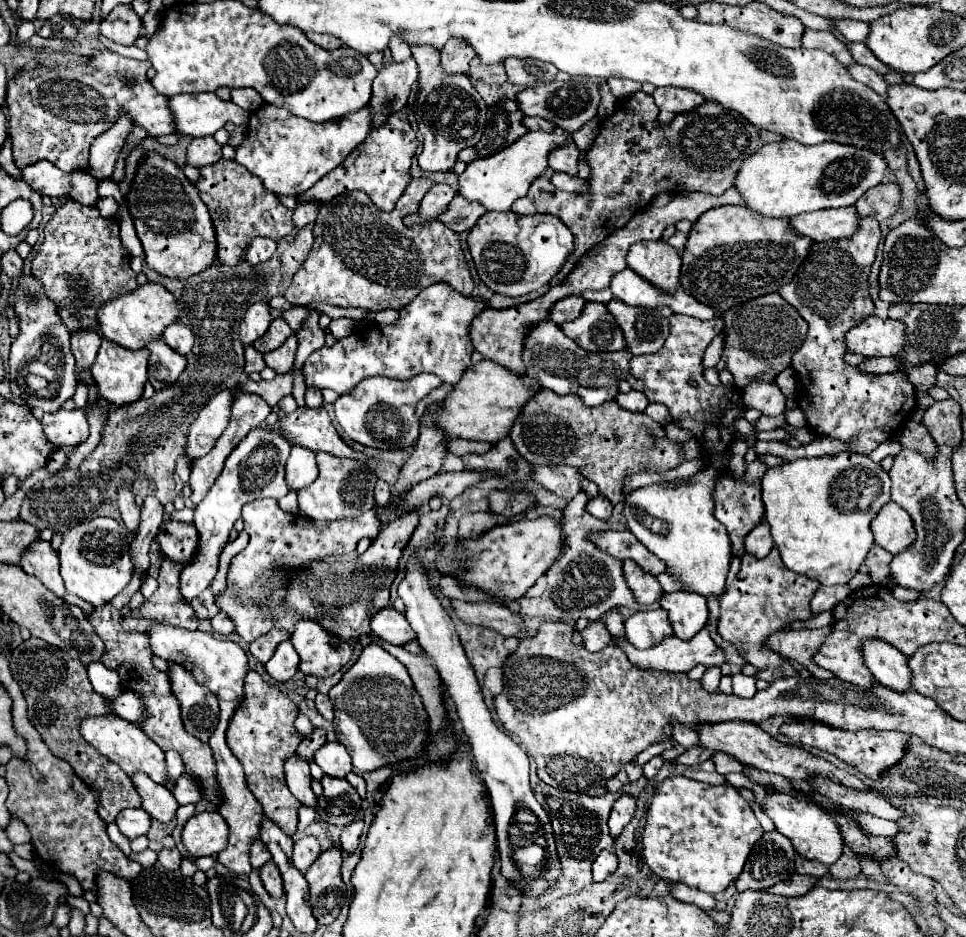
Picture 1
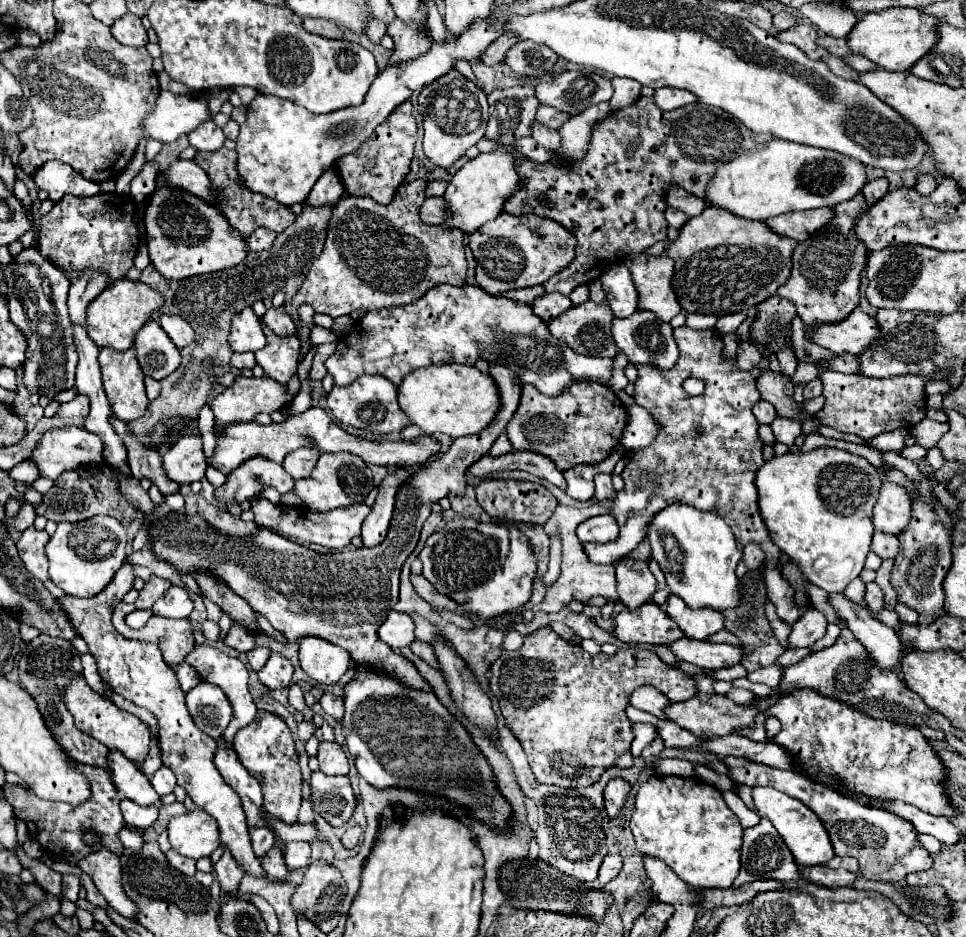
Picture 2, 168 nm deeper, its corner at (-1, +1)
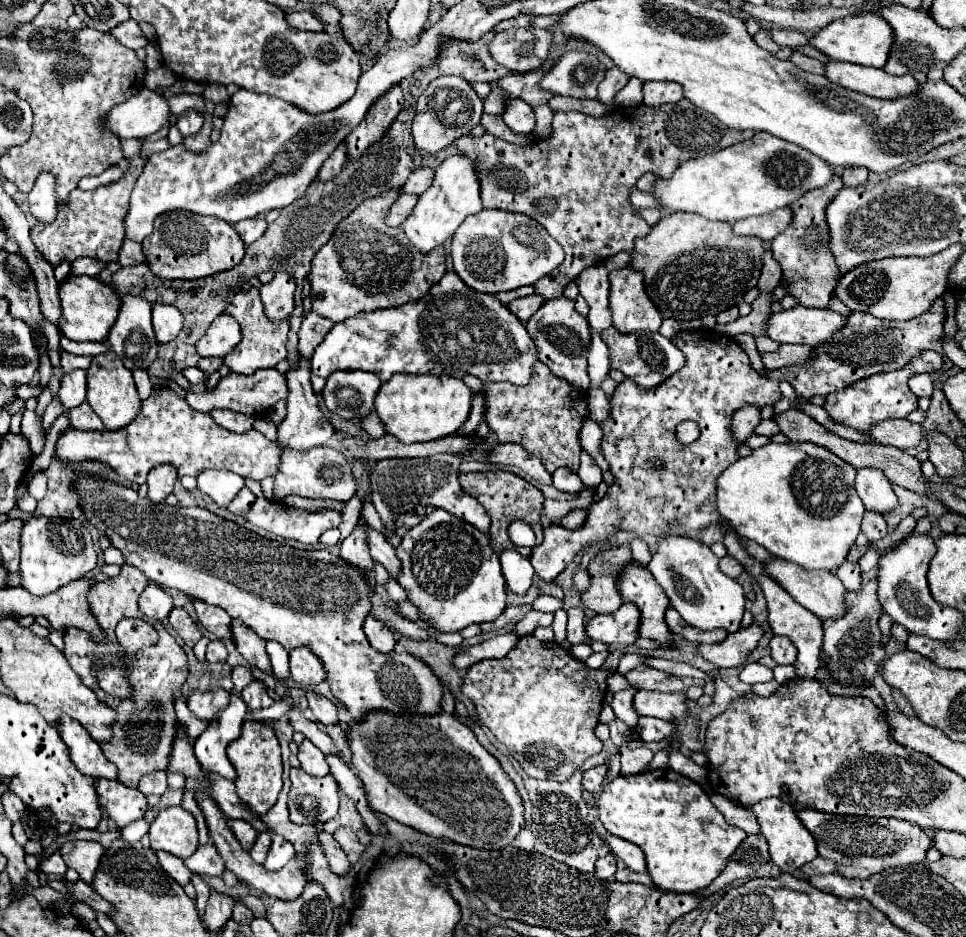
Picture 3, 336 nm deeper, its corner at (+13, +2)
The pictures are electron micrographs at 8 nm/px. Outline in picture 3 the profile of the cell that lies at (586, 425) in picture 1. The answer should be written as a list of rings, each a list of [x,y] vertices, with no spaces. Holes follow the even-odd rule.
[[[536,361],[532,369],[530,383],[516,387],[512,383],[484,383],[484,419],[490,429],[496,433],[500,443],[518,443],[524,445],[532,455],[536,455],[550,473],[560,467],[578,471],[578,455],[582,451],[578,433],[582,421],[588,417],[586,393],[574,389],[564,379],[550,373],[550,369]]]

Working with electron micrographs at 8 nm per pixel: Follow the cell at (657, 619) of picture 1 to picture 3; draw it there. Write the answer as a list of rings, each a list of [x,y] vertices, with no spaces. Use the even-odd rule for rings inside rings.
[[[622,603],[616,613],[594,615],[586,621],[586,635],[602,643],[630,645],[638,639],[638,607],[634,603]]]

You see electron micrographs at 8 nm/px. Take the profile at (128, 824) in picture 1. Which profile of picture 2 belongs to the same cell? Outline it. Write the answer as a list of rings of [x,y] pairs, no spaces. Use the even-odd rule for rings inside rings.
[[[122,800],[120,802],[120,810],[124,814],[126,824],[132,826],[132,828],[146,830],[158,818],[158,808],[142,808],[138,804],[132,804],[132,800]]]

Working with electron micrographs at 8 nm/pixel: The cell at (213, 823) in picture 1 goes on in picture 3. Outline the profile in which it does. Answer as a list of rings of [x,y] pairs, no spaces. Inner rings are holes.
[[[182,807],[162,809],[152,821],[148,837],[152,851],[166,851],[180,859],[190,857],[198,849],[196,821]]]

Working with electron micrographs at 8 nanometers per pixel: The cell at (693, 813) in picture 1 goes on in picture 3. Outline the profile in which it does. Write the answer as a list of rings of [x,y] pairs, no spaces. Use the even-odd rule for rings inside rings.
[[[656,769],[644,771],[640,775],[620,775],[604,785],[598,795],[598,819],[604,823],[608,833],[622,837],[644,851],[646,869],[656,887],[674,893],[694,893],[708,887],[720,871],[726,867],[728,859],[746,839],[746,833],[734,825],[728,825],[724,815],[710,803],[708,795],[692,779],[672,771]]]

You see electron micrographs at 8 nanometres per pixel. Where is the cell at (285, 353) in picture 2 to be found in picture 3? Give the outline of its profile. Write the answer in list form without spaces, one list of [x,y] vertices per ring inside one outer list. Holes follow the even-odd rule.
[[[256,287],[250,291],[240,291],[234,295],[230,305],[226,307],[226,315],[234,317],[242,329],[242,341],[236,345],[234,351],[230,351],[224,357],[224,365],[238,375],[252,375],[256,369],[266,369],[266,367],[276,367],[278,361],[286,359],[286,341],[288,341],[288,331],[290,331],[290,319],[282,321],[272,321],[266,317],[260,301],[260,293]]]

